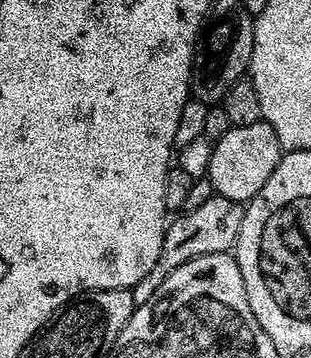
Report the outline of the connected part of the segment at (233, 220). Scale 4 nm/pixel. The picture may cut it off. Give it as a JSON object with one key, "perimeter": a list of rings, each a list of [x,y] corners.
{"perimeter":[[[213,193],[212,198],[206,200],[206,204],[198,204],[198,208],[193,210],[185,209],[183,213],[173,218],[176,219],[173,222],[171,219],[167,223],[162,240],[162,252],[158,252],[158,260],[154,260],[154,268],[150,268],[150,272],[146,272],[146,276],[142,276],[142,280],[138,280],[138,284],[131,289],[132,299],[138,304],[150,300],[150,296],[154,296],[162,280],[166,280],[166,276],[170,276],[174,268],[198,256],[229,253],[235,247],[238,232],[242,228],[244,206],[229,198],[223,198],[218,193]]]}

